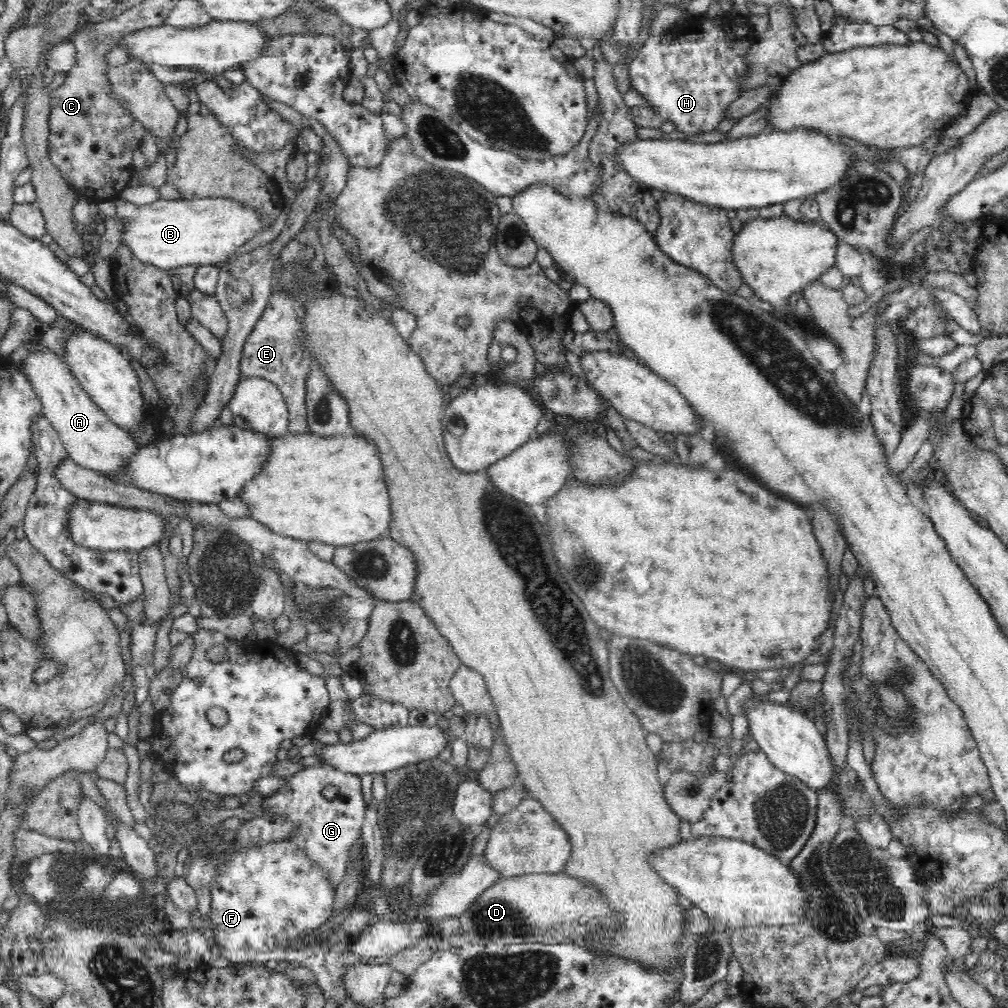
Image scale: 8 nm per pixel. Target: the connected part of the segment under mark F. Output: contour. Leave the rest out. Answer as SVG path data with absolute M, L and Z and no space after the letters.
M287 839L269 845L236 849L229 856L227 864L222 876L210 890L210 928L215 940L218 940L220 946L224 946L226 950L254 948L254 952L266 952L266 956L270 954L270 965L275 967L280 956L272 958L272 952L284 950L286 944L294 942L304 930L314 930L330 918L335 888L330 885L325 872L313 866L306 854L300 853L296 845Z

